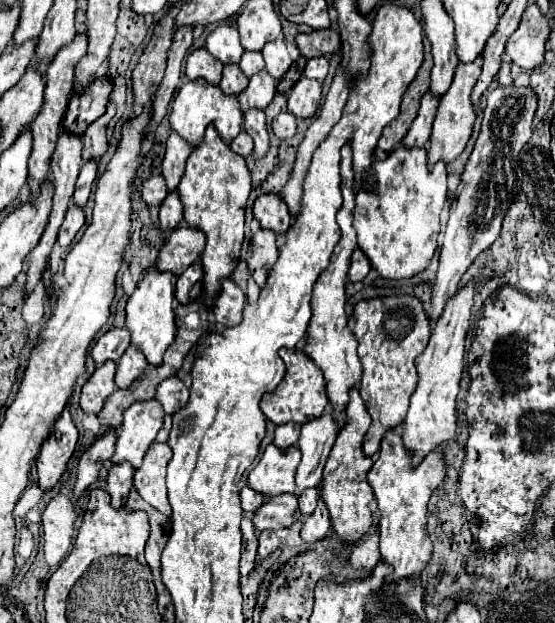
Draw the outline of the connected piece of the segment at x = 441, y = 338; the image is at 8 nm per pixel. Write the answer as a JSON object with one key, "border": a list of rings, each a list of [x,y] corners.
{"border":[[[474,279],[450,299],[442,317],[434,323],[428,347],[416,359],[418,387],[410,397],[410,407],[402,425],[404,429],[402,445],[412,455],[412,467],[416,467],[436,447],[456,437],[456,395],[464,369],[464,343],[470,327],[472,297],[474,297]]]}

